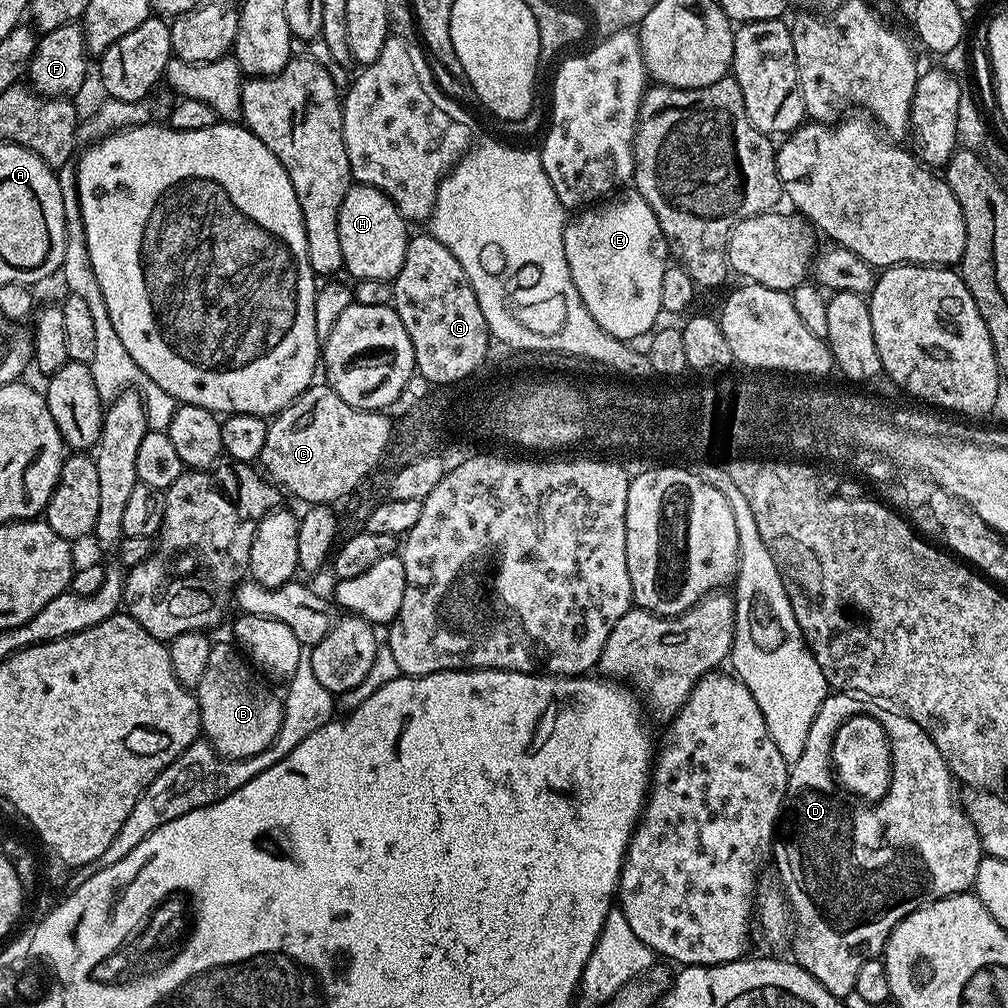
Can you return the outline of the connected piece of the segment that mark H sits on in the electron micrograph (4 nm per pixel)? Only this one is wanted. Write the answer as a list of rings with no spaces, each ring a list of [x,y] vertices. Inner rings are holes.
[[[353,183],[348,189],[346,198],[342,198],[342,206],[338,210],[338,238],[342,241],[343,271],[352,275],[353,281],[396,279],[398,270],[402,270],[402,262],[406,262],[406,246],[410,239],[409,221],[390,202],[390,198],[374,186]]]

